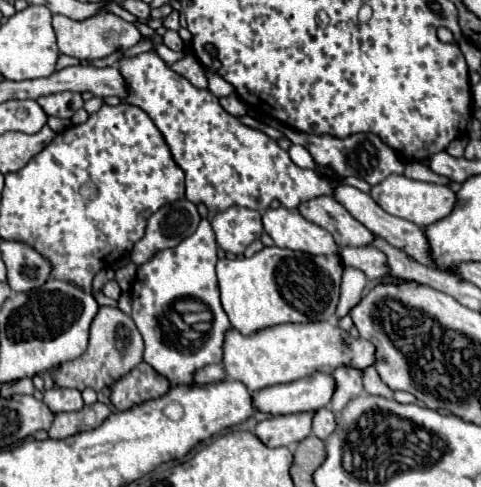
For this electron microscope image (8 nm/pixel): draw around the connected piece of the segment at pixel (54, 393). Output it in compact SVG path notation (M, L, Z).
M53 386L53 388L45 390L43 402L55 414L59 414L59 412L75 412L75 410L83 408L83 398L81 398L79 390L59 388L59 386Z

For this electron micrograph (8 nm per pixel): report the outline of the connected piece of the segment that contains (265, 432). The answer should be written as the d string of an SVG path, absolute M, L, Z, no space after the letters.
M311 412L273 416L255 426L255 436L269 448L289 446L311 434Z

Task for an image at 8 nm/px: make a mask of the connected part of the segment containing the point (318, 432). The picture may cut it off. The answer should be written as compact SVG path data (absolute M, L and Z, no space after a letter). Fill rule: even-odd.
M319 408L313 414L313 434L321 440L327 440L327 434L335 430L335 414L327 408Z

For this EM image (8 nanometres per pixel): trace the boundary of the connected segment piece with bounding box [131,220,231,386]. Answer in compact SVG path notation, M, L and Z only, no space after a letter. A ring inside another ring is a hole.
M201 220L195 234L181 240L175 248L167 248L157 252L151 260L141 264L137 268L137 278L131 288L133 296L133 320L145 340L145 356L143 360L151 364L159 374L171 380L173 384L193 384L191 374L207 364L219 364L223 356L223 334L227 332L229 318L219 302L219 286L215 276L215 264L217 264L217 242L215 234L211 230L211 224L207 220ZM193 298L203 302L209 312L213 314L211 330L201 336L197 344L191 342L191 346L183 346L181 342L167 342L165 330L161 328L161 320L165 318L167 310L173 308L177 300Z

